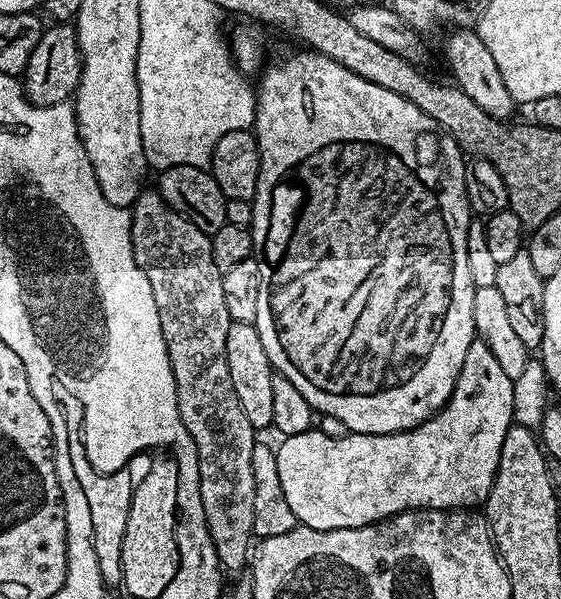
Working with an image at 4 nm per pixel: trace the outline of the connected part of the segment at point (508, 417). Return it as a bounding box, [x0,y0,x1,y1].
[275,338,515,530]

